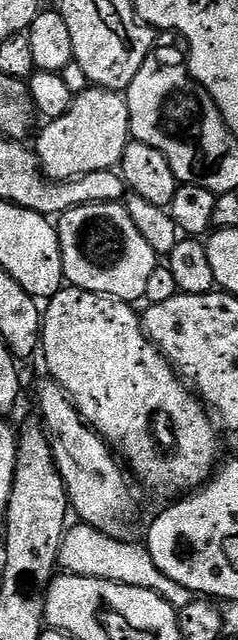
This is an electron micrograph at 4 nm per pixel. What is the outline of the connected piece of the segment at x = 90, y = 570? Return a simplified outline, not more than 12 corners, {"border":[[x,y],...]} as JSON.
{"border":[[88,523],[64,532],[70,575],[150,589],[170,606],[194,597],[154,565],[143,542]]}

